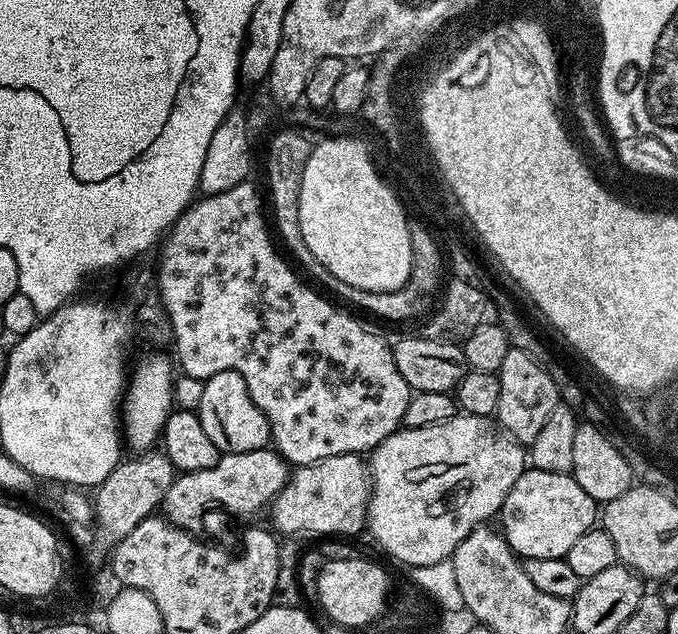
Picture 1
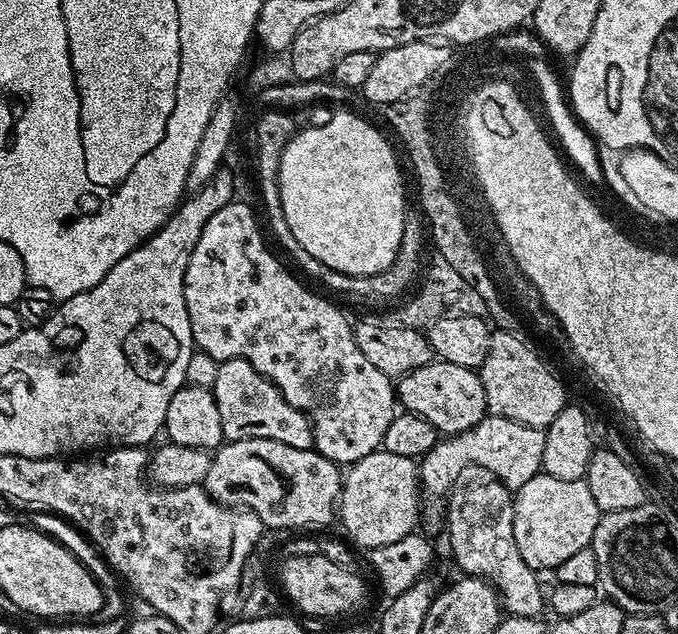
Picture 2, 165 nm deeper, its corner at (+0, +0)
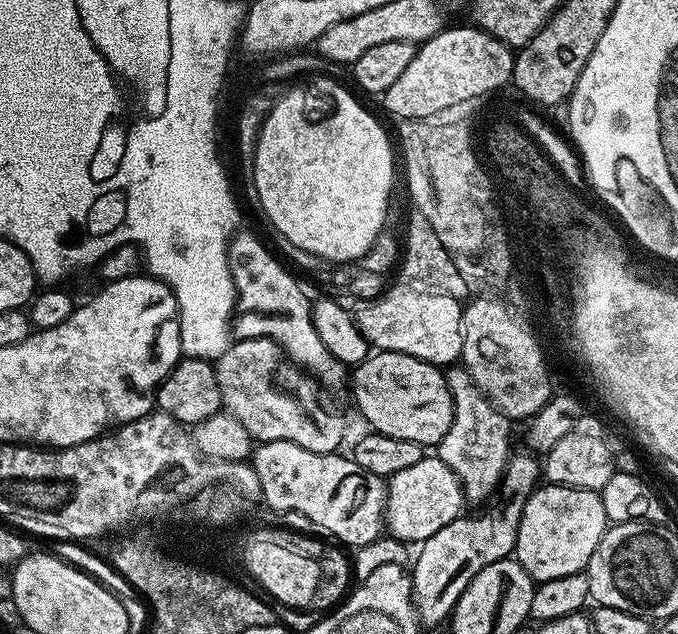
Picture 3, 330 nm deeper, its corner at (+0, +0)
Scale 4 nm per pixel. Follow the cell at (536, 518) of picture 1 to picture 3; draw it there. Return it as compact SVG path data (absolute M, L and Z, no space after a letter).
M545 483L543 486L537 487L524 504L522 518L518 522L514 558L520 563L522 570L526 570L526 574L530 574L533 581L536 582L566 578L566 574L578 574L587 569L590 554L594 554L602 534L609 526L610 521L606 518L606 506L602 506L599 492Z

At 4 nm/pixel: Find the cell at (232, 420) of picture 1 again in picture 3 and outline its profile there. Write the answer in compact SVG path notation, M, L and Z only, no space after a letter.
M266 338L237 339L230 350L226 350L226 354L222 354L222 358L214 363L223 407L246 426L253 441L285 440L306 450L323 453L339 449L339 444L344 440L344 412L336 405L332 397L335 395L315 376L295 364L275 342Z

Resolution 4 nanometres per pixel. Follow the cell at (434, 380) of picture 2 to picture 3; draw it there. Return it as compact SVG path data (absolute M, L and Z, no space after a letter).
M377 351L368 359L355 365L356 404L364 415L367 427L373 432L381 432L392 438L406 438L408 442L418 442L425 446L435 446L450 430L454 418L452 391L448 388L447 375L437 365L427 364L410 354Z

